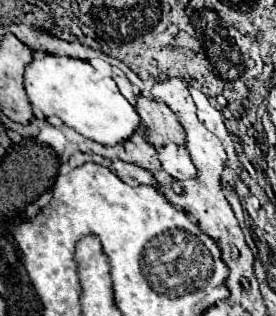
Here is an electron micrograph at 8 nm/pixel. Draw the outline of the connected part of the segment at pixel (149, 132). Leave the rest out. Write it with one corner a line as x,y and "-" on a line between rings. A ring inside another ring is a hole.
140,94
136,98
136,112
140,116
138,134
142,134
146,142
150,142
152,146
162,146
168,142
184,146
184,128
180,126
176,114
164,102

